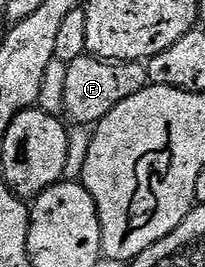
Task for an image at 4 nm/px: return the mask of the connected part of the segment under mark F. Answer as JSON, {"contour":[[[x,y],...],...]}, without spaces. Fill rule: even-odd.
{"contour":[[[85,55],[67,62],[64,71],[64,107],[63,116],[69,122],[80,127],[95,127],[100,120],[118,103],[130,99],[130,95],[138,95],[138,91],[147,89],[148,67],[138,61],[101,61],[98,57]]]}

